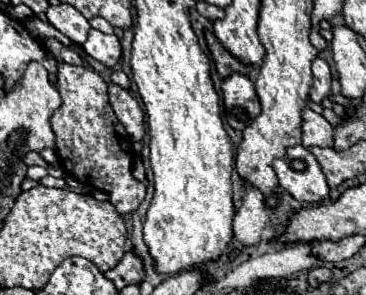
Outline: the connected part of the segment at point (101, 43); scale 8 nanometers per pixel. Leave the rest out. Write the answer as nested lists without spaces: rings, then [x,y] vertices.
[[[90,29],[88,41],[84,43],[84,51],[92,59],[100,61],[106,67],[114,67],[120,61],[120,57],[122,57],[120,39],[114,33],[112,35],[106,35],[106,33],[100,33],[96,29]]]

